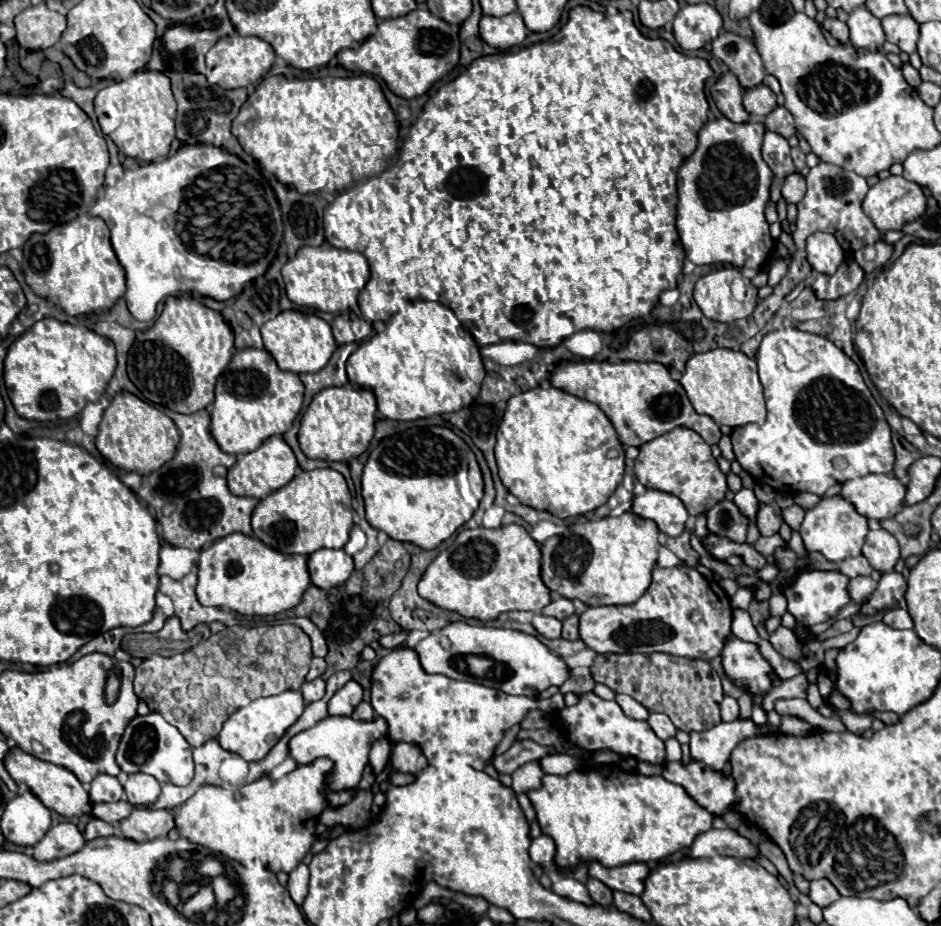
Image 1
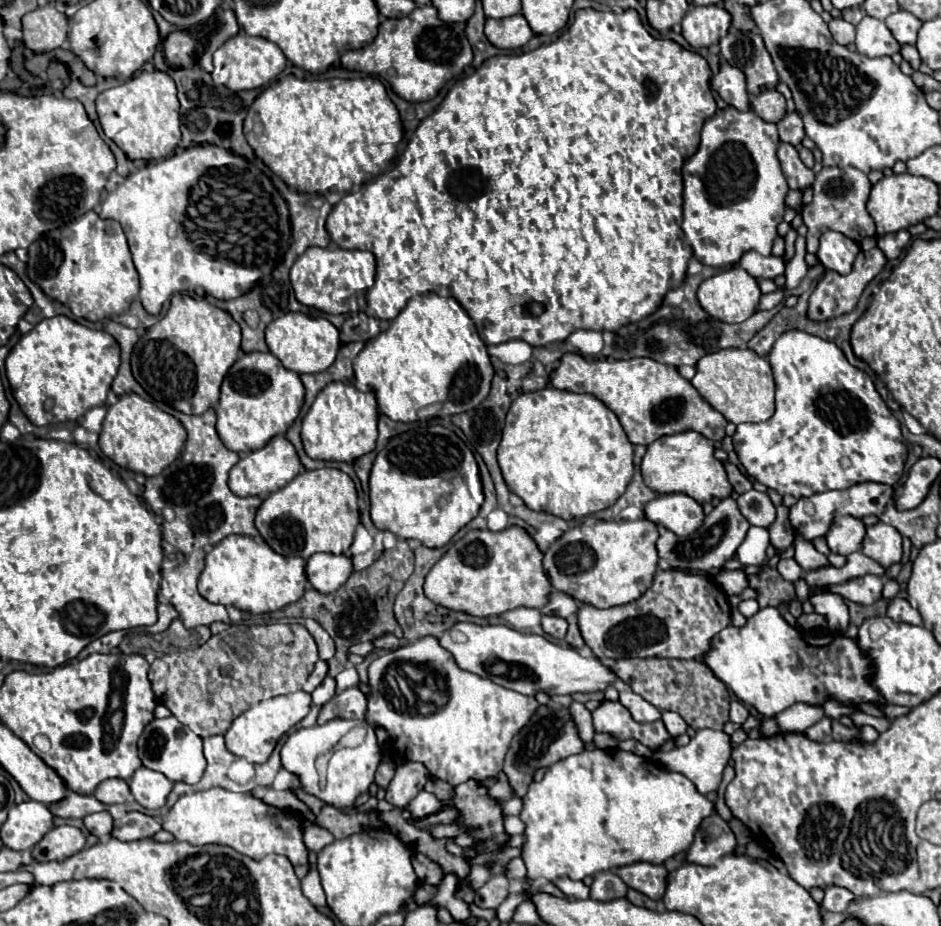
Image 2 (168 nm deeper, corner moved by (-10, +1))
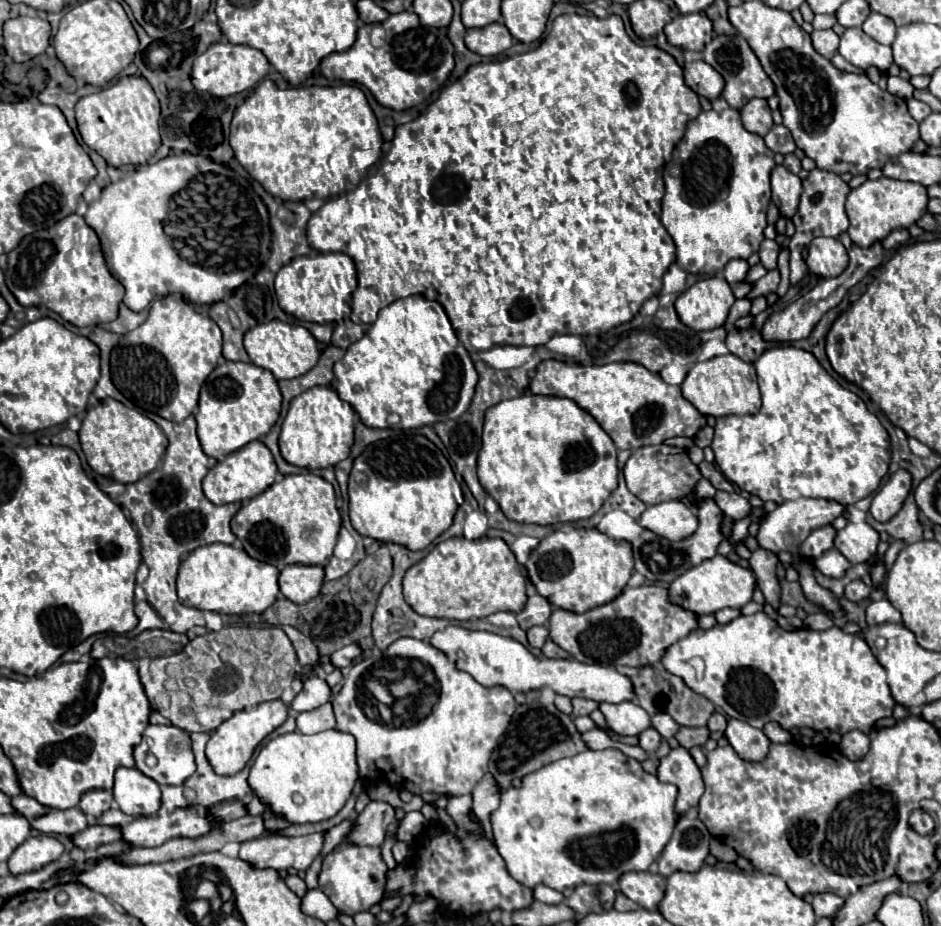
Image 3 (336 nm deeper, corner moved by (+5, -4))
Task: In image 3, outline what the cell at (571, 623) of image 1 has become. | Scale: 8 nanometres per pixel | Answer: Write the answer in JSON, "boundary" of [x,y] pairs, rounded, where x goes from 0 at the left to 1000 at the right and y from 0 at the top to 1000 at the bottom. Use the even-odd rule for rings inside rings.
{"boundary":[[[580,691],[580,695],[576,698],[576,706],[580,711],[606,711],[606,706],[599,704],[589,691]]]}

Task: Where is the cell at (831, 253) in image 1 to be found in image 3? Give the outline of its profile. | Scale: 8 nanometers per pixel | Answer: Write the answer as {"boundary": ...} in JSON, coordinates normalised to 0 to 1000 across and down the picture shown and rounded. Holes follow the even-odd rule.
{"boundary":[[[867,257],[859,266],[857,285],[863,296],[871,300],[884,300],[895,296],[901,285],[901,274],[891,257]]]}

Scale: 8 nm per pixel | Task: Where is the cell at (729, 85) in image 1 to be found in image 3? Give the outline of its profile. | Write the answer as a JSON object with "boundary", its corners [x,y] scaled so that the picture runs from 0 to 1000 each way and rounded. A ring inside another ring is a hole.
{"boundary":[[[748,65],[742,67],[729,67],[727,71],[727,84],[729,91],[742,102],[752,108],[761,108],[767,104],[769,97],[769,84]]]}

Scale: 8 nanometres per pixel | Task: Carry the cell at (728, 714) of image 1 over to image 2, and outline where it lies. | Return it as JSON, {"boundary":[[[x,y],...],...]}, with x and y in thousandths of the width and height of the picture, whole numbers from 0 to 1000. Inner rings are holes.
{"boundary":[[[777,757],[777,770],[775,770],[775,776],[779,779],[779,781],[790,781],[792,776],[796,774],[796,768],[794,768],[794,763],[787,759],[787,757]]]}

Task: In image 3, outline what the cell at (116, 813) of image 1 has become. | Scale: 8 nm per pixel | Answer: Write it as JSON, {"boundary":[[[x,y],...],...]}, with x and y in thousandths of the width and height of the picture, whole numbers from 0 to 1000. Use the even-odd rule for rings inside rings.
{"boundary":[[[17,860],[17,862],[13,862],[13,870],[15,870],[15,875],[19,879],[28,881],[30,886],[47,881],[51,877],[51,873],[47,873],[40,864],[34,864],[32,860]]]}

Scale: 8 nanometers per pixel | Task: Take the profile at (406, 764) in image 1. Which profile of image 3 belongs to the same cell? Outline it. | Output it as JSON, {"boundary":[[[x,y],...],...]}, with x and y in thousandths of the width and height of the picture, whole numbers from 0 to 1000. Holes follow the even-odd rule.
{"boundary":[[[391,866],[391,870],[380,879],[370,907],[385,914],[406,914],[410,907],[410,894],[419,886],[419,873],[412,866]]]}

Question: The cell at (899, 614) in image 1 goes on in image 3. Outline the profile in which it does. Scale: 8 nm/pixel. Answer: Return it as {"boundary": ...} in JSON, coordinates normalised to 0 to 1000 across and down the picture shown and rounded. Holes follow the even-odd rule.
{"boundary":[[[939,646],[933,650],[925,650],[920,657],[920,670],[922,674],[937,674],[937,672],[959,672],[956,661]]]}

